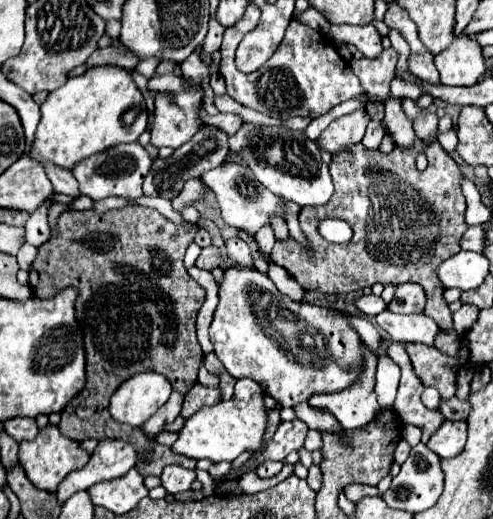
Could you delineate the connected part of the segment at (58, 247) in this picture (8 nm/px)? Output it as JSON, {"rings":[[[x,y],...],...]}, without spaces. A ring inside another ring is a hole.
{"rings":[[[127,205],[121,209],[111,209],[105,213],[89,211],[65,211],[57,217],[57,231],[51,231],[49,241],[39,245],[37,259],[31,265],[31,289],[37,297],[51,297],[63,287],[77,287],[77,319],[81,321],[85,333],[85,353],[87,353],[87,385],[85,389],[69,401],[69,405],[61,413],[59,429],[69,439],[83,441],[89,437],[103,439],[115,437],[131,443],[139,453],[137,469],[143,475],[157,475],[163,471],[165,465],[183,465],[195,469],[197,461],[187,459],[183,455],[173,453],[169,447],[163,447],[155,441],[149,441],[139,429],[131,425],[121,425],[113,421],[109,415],[109,397],[117,391],[117,387],[141,371],[157,371],[163,373],[175,391],[185,395],[197,383],[197,369],[203,363],[203,351],[195,337],[195,319],[205,301],[205,291],[199,287],[189,275],[183,265],[185,249],[193,243],[199,225],[193,223],[173,223],[163,217],[157,209],[141,207],[141,205]]]}

